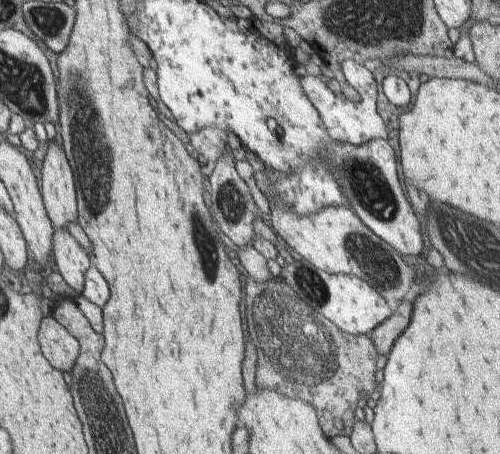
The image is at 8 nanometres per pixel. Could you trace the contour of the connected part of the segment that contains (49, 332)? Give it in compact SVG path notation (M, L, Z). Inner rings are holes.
M51 315L41 320L38 340L46 360L55 369L70 373L80 356L77 339Z

